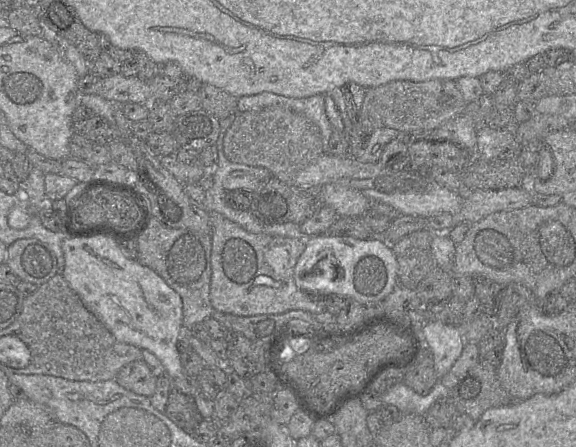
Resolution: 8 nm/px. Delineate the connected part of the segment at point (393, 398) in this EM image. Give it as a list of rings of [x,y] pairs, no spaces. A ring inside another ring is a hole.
[[[438,381],[428,395],[421,396],[401,382],[382,394],[382,403],[397,407],[402,414],[424,416],[437,399],[450,395],[450,392],[451,390]]]

